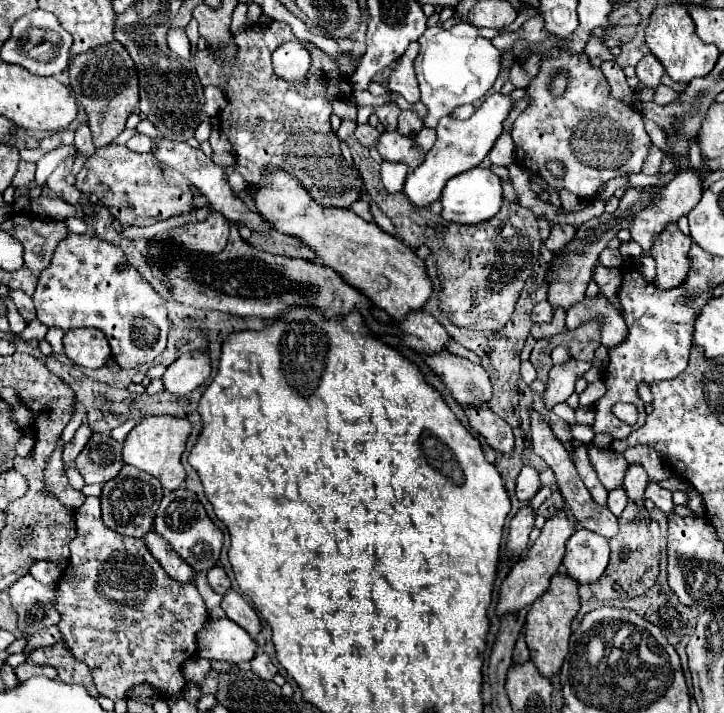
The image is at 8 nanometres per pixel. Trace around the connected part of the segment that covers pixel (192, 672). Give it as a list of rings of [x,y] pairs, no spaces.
[[[199,656],[186,660],[183,666],[184,677],[188,682],[200,683],[210,670],[212,670],[211,661]]]

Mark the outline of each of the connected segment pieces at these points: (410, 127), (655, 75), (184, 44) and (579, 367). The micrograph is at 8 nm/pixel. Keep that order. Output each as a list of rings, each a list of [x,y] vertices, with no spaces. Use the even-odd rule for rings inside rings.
[[[404,111],[398,119],[397,130],[405,136],[415,135],[424,127],[418,115],[411,111]]]
[[[654,55],[642,57],[642,61],[636,65],[636,77],[648,89],[658,89],[662,85],[662,75],[664,73],[666,71],[664,71],[662,63]]]
[[[184,27],[168,31],[168,45],[170,45],[170,51],[174,51],[176,55],[180,55],[184,59],[190,57],[190,39],[188,39]]]
[[[570,359],[566,365],[554,365],[550,369],[550,379],[546,383],[544,391],[544,405],[546,409],[552,409],[558,403],[564,403],[574,393],[574,381],[578,375],[584,375],[592,363],[582,363],[576,359]]]

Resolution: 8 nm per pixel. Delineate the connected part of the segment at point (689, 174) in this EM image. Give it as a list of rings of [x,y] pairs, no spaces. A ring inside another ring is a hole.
[[[694,167],[682,169],[668,185],[664,185],[664,187],[660,189],[660,195],[662,195],[662,197],[660,197],[658,201],[652,201],[644,211],[640,211],[640,213],[636,215],[636,219],[632,221],[630,233],[632,233],[632,239],[634,239],[638,245],[642,245],[644,253],[650,251],[652,239],[654,239],[656,231],[660,231],[660,229],[662,229],[666,223],[670,223],[670,221],[678,221],[682,215],[688,215],[688,213],[692,211],[692,207],[696,207],[696,203],[702,199],[702,193],[704,193],[702,181],[704,181],[704,177],[702,177]]]

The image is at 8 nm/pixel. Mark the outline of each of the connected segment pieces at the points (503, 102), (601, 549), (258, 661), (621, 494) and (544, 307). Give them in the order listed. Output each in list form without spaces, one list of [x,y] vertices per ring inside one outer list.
[[[494,93],[466,121],[458,121],[452,117],[440,119],[438,139],[436,139],[434,147],[426,153],[424,161],[414,171],[408,173],[404,189],[402,189],[404,195],[408,197],[408,201],[414,205],[414,209],[424,209],[424,207],[432,205],[434,201],[440,201],[442,189],[448,179],[452,179],[454,175],[464,173],[468,169],[474,169],[482,163],[482,159],[488,155],[494,141],[502,133],[502,121],[506,119],[510,109],[512,109],[512,101],[502,93]]]
[[[580,529],[568,539],[562,565],[576,583],[596,583],[608,565],[608,557],[608,541],[592,531]]]
[[[264,653],[256,655],[256,657],[250,661],[250,665],[252,665],[252,671],[254,671],[260,679],[266,679],[266,681],[272,681],[274,675],[278,673],[276,665],[274,665],[274,663],[268,659],[268,655],[264,655]]]
[[[620,487],[620,489],[616,489],[616,491],[612,491],[610,495],[608,495],[608,509],[616,515],[616,517],[620,517],[620,513],[624,511],[624,507],[626,507],[626,503],[628,503],[628,497],[626,497],[626,491]]]
[[[544,299],[540,303],[536,303],[534,311],[532,311],[532,321],[534,323],[544,323],[544,321],[550,321],[552,319],[552,307],[550,303]]]

